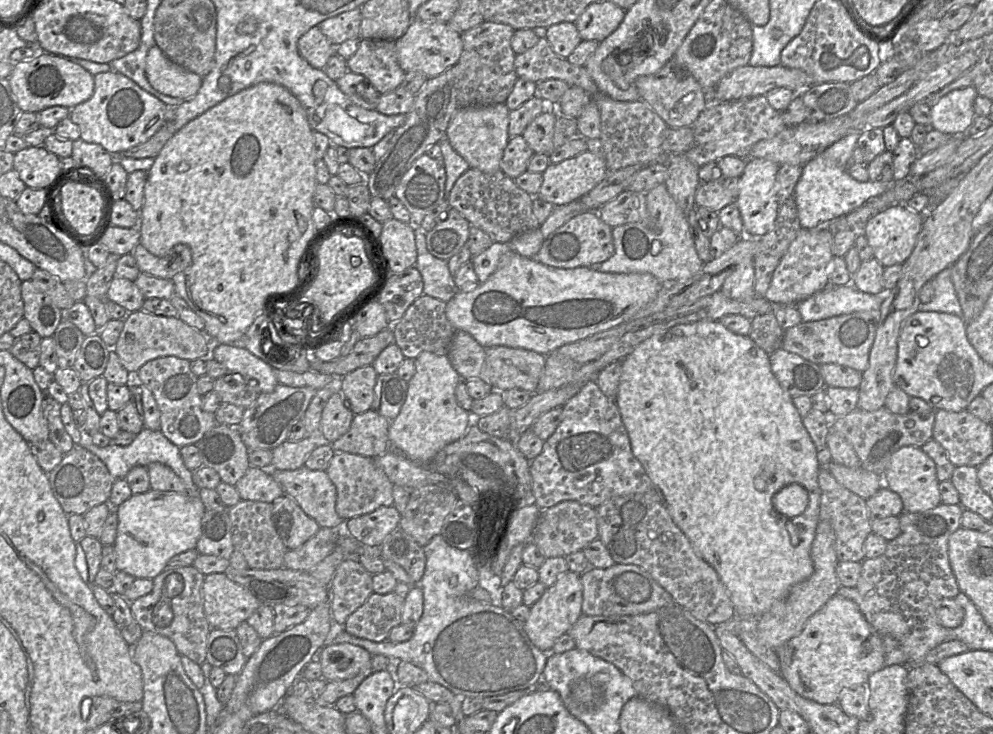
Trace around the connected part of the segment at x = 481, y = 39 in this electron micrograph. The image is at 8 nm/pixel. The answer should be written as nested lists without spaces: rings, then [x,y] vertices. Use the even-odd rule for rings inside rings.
[[[484,21],[461,34],[463,50],[457,62],[459,80],[456,83],[459,107],[505,103],[518,79],[514,67],[516,54],[511,46],[515,31],[507,24]]]

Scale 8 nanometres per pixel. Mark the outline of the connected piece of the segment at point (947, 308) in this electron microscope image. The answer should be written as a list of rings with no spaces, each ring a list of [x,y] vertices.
[[[951,267],[942,270],[931,282],[935,291],[933,299],[928,303],[920,303],[918,311],[944,312],[962,317],[962,309],[951,280]]]

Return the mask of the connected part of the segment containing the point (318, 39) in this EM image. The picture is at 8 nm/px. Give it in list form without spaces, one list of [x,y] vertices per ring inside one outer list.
[[[318,25],[299,38],[297,48],[302,58],[317,69],[323,69],[328,59],[335,53],[335,46],[322,33]]]

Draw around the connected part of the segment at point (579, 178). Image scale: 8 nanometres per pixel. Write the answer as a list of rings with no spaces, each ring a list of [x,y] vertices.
[[[587,150],[559,163],[551,163],[542,173],[543,183],[538,196],[554,206],[562,206],[579,200],[583,195],[590,192],[606,177],[607,173],[605,159]]]

